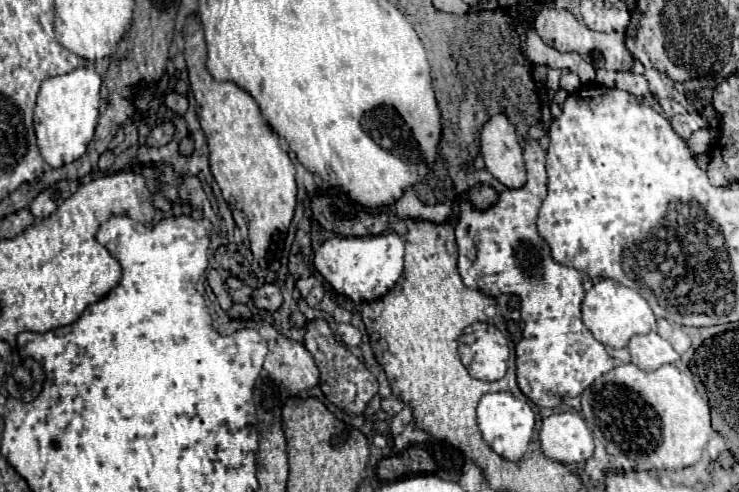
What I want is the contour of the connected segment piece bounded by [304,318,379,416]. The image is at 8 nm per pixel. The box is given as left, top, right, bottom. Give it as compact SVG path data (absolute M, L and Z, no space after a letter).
M315 318L315 320L307 322L304 345L311 352L311 356L315 358L317 368L321 370L321 390L323 390L325 398L349 416L363 414L365 406L379 392L377 378L365 368L365 364L359 358L355 358L341 342L337 342L337 338L335 338L327 320Z

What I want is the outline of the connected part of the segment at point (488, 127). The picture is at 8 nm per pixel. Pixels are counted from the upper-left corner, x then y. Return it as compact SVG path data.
M495 114L481 130L481 156L487 170L507 188L525 184L525 164L513 124L505 114Z

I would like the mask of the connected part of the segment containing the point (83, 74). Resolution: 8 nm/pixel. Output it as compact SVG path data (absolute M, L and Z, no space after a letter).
M75 68L69 74L47 78L41 84L35 106L35 134L43 160L61 168L75 162L87 150L99 120L99 88L101 78L93 68Z

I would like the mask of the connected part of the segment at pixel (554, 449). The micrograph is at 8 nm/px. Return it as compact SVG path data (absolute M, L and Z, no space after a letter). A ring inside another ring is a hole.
M575 412L543 418L539 442L543 454L561 464L583 464L593 456L593 434Z

